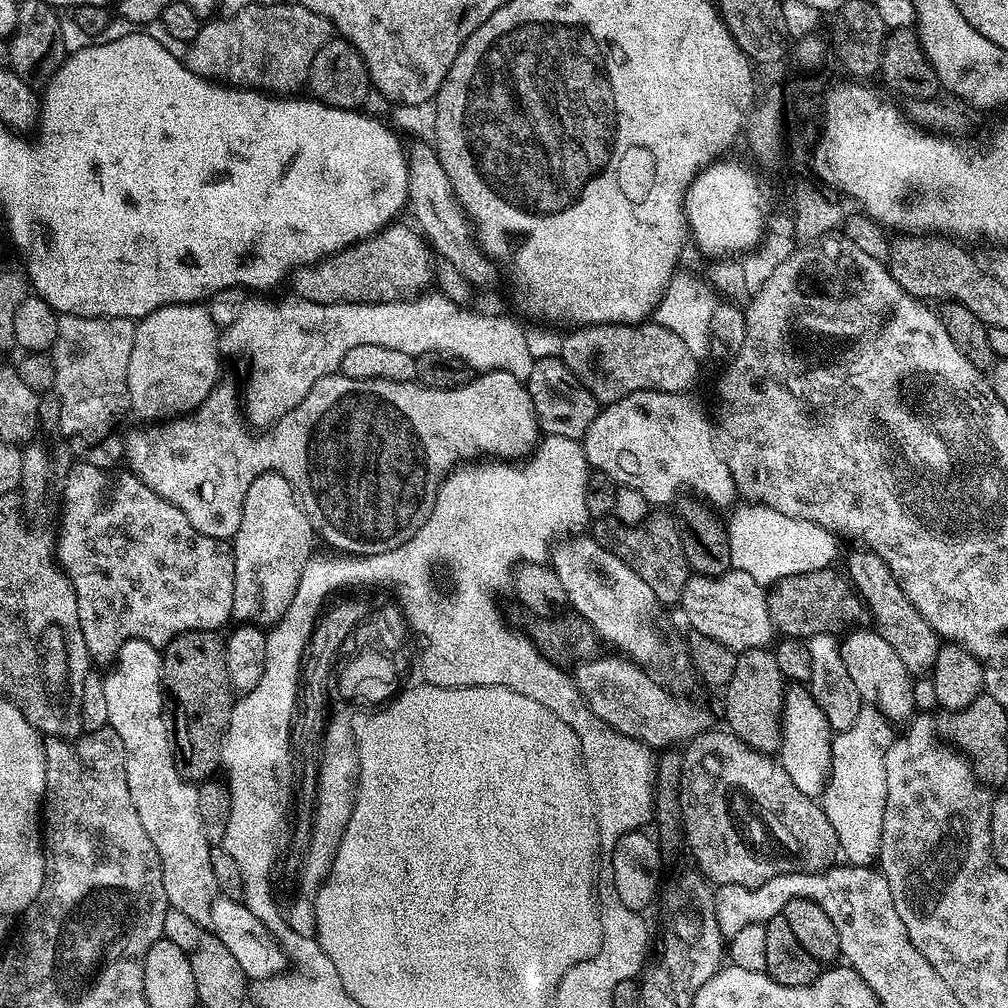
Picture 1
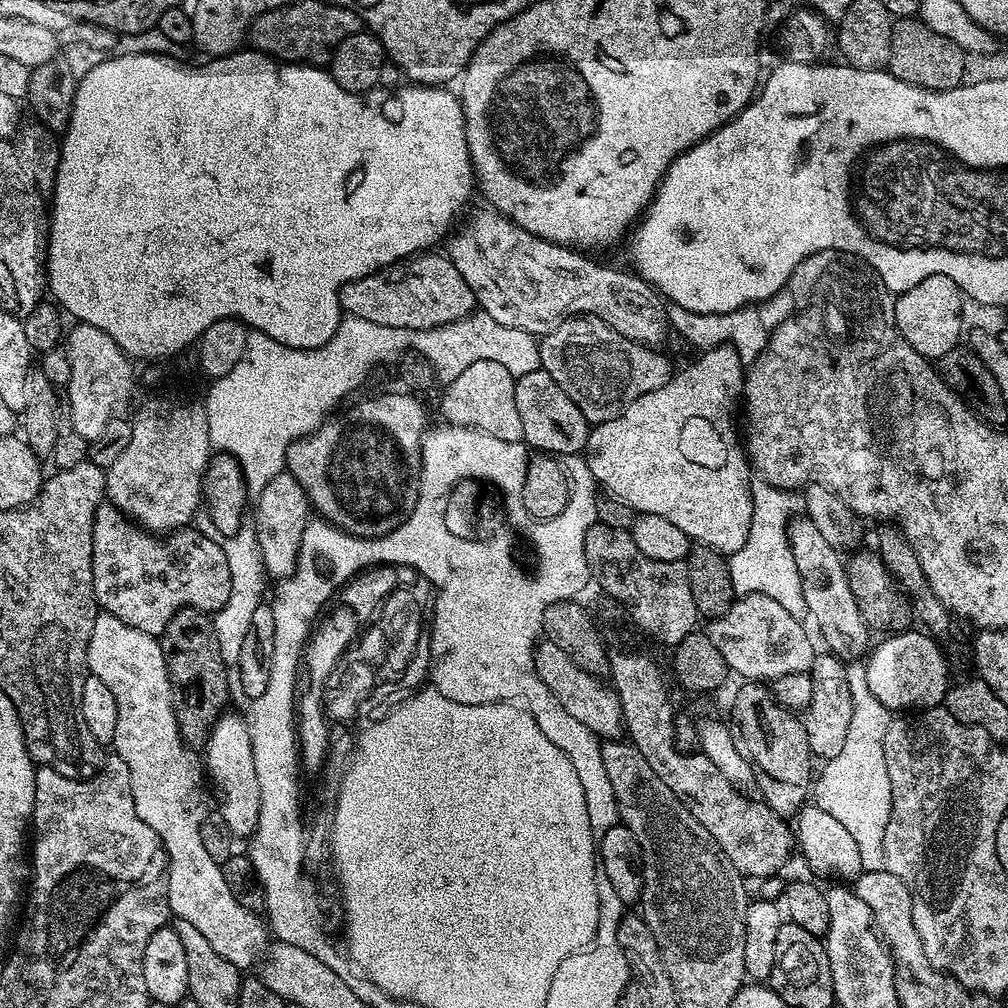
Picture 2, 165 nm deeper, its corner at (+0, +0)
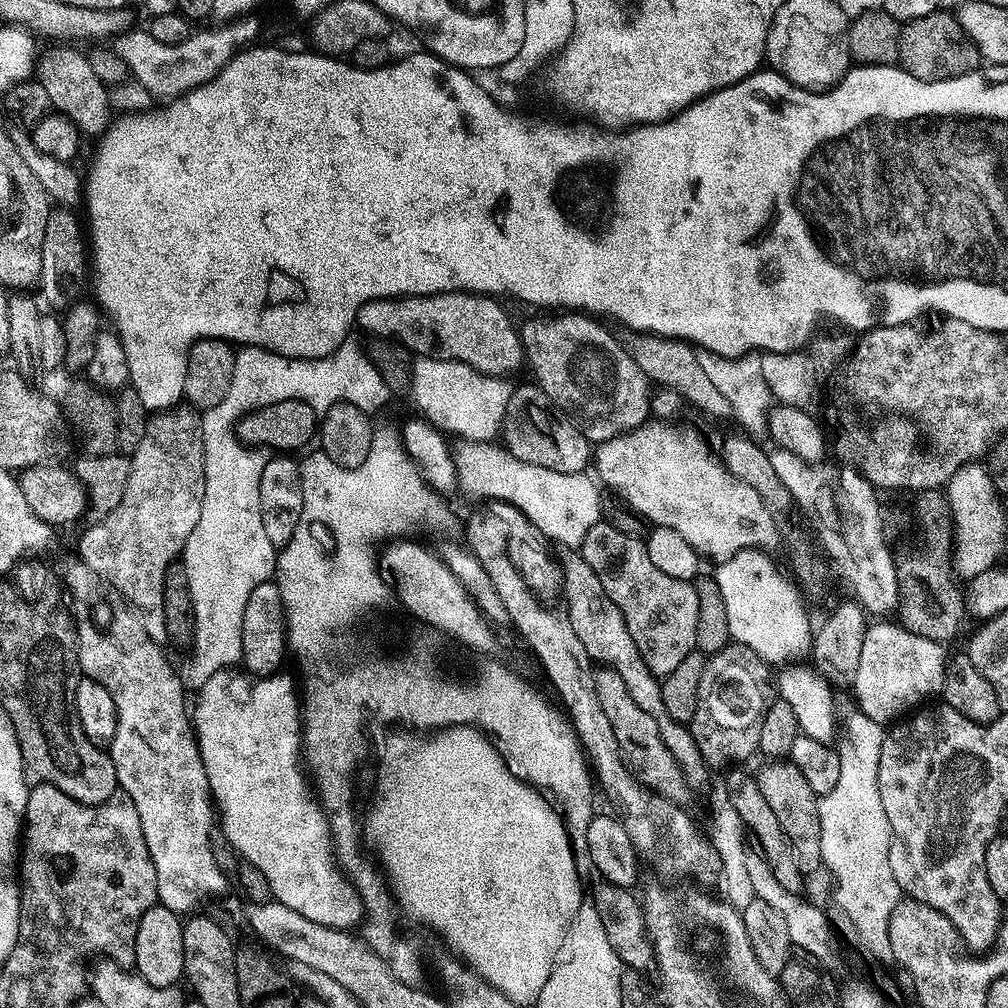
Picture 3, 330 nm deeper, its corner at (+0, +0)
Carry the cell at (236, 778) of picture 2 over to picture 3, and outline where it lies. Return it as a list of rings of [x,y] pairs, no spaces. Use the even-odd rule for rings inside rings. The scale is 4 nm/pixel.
[[[225,670],[215,672],[199,689],[200,696],[194,700],[194,711],[190,719],[194,725],[196,733],[196,745],[200,747],[202,754],[202,766],[206,770],[208,779],[208,789],[212,792],[215,811],[218,813],[219,827],[224,829],[226,838],[236,849],[237,853],[247,863],[258,866],[262,874],[266,874],[266,882],[270,882],[272,891],[272,900],[282,906],[290,906],[290,910],[298,910],[302,918],[310,918],[310,922],[318,922],[327,928],[338,928],[341,930],[352,930],[352,927],[359,925],[364,918],[364,904],[360,900],[354,886],[346,886],[341,883],[340,877],[332,873],[331,864],[328,862],[328,839],[327,832],[324,829],[324,823],[320,819],[319,813],[315,812],[307,799],[307,793],[310,790],[309,783],[306,781],[305,773],[302,771],[302,754],[298,751],[296,744],[296,715],[294,701],[294,690],[297,685],[282,675],[258,676],[245,674],[240,670]]]

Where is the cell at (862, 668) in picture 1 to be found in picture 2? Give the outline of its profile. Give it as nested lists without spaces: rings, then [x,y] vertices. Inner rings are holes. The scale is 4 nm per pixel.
[[[806,518],[793,519],[788,525],[788,541],[794,554],[794,566],[798,566],[798,578],[802,578],[802,598],[806,598],[808,616],[816,623],[820,636],[829,653],[841,660],[851,661],[851,656],[863,657],[869,651],[870,629],[864,624],[862,614],[858,614],[858,602],[850,594],[850,582],[846,582],[845,557],[840,557],[841,549],[826,542],[826,537]]]

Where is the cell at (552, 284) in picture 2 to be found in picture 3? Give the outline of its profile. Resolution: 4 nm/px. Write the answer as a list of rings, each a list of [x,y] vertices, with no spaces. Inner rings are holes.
[[[636,334],[631,337],[630,351],[638,362],[638,366],[648,375],[649,381],[661,389],[673,392],[681,401],[689,400],[696,408],[701,408],[708,416],[732,416],[732,407],[714,382],[702,370],[702,365],[696,357],[697,349],[693,345],[675,339],[671,336],[653,336],[651,334]]]

